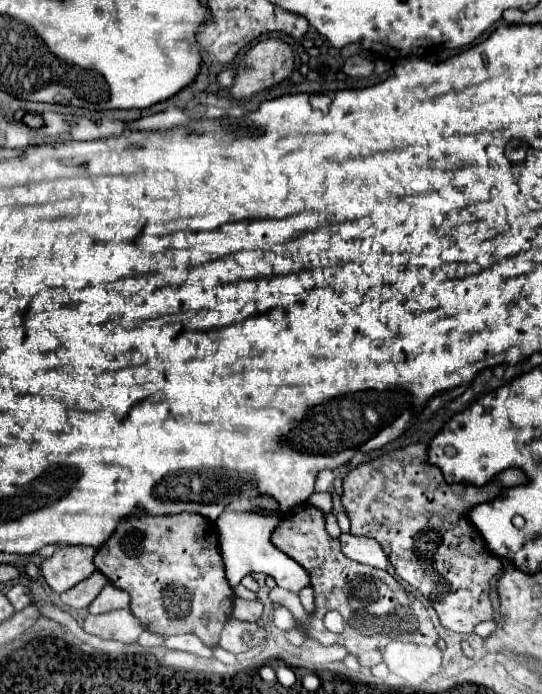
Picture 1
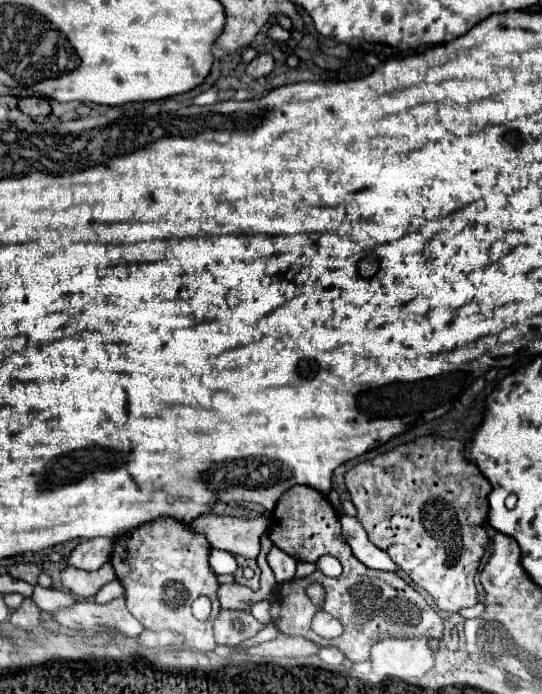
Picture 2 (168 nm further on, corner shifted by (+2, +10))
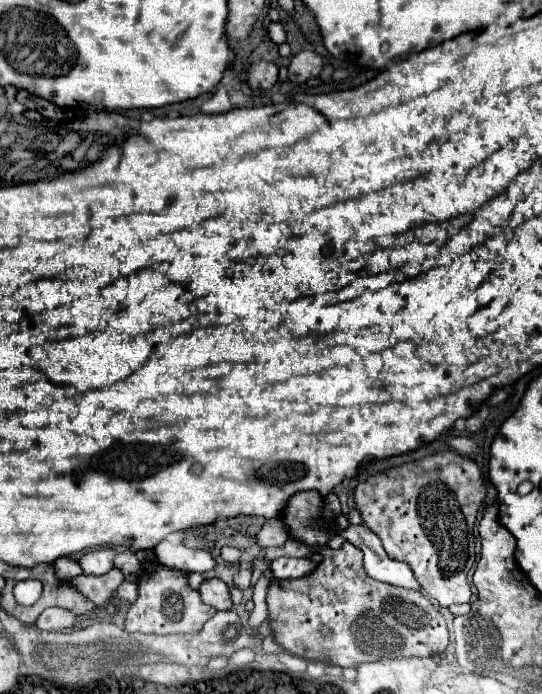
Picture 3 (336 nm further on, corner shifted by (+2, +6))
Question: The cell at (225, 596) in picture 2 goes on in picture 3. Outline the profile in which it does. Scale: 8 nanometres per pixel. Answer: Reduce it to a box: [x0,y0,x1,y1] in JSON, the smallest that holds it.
[199,578,233,610]

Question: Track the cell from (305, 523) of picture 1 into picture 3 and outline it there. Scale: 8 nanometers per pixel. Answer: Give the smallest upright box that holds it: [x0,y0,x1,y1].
[267,490,449,668]

